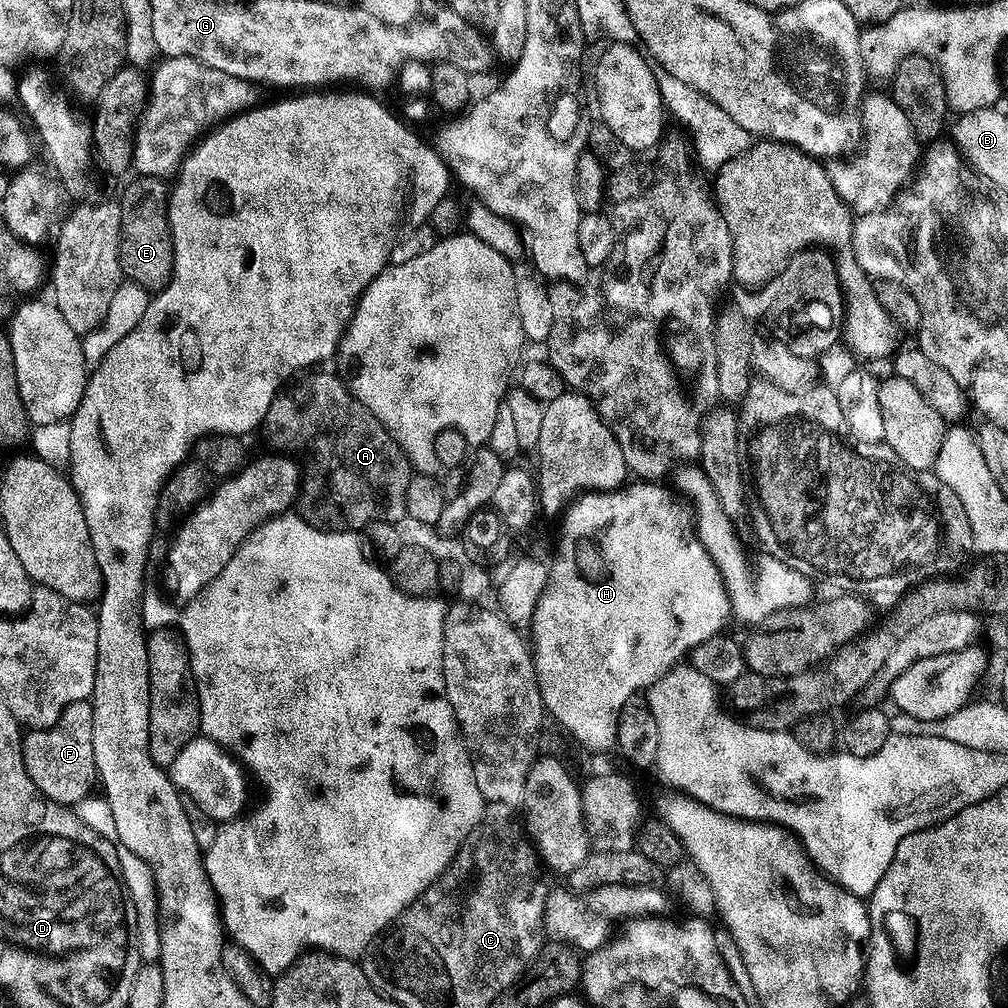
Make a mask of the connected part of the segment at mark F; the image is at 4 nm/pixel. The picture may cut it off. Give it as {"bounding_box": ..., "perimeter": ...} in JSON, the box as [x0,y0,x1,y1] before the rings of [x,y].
{"bounding_box":[22,700,98,806],"perimeter":[[[88,700],[75,701],[66,706],[56,724],[49,728],[34,728],[24,732],[22,758],[26,762],[26,774],[45,799],[56,804],[74,806],[89,795],[88,788],[98,780],[94,762],[94,718]]]}

